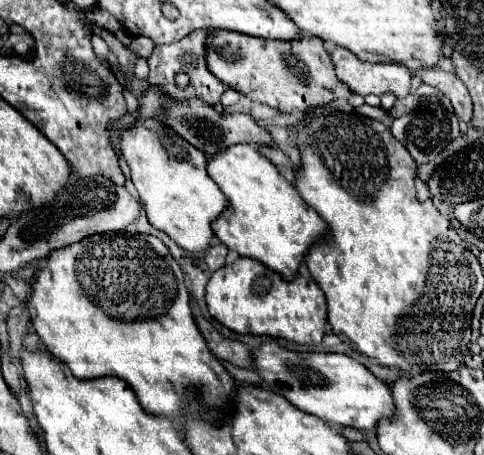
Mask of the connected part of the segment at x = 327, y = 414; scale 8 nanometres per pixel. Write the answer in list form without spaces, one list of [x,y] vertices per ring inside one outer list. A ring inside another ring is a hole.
[[[264,342],[252,352],[254,372],[272,392],[284,396],[300,410],[328,424],[370,430],[380,418],[394,414],[394,402],[386,382],[380,382],[360,362],[332,352],[294,352],[278,342]]]

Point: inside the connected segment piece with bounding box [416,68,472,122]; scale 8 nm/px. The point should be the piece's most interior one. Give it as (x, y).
(446, 82)

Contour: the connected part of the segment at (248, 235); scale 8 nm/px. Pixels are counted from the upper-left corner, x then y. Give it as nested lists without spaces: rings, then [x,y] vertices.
[[[236,144],[208,160],[208,176],[228,198],[226,212],[214,222],[214,236],[226,248],[264,262],[286,280],[296,274],[306,250],[326,232],[324,220],[310,208],[296,188],[252,144]]]

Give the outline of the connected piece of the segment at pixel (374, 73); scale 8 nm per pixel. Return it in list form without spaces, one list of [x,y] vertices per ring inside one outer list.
[[[336,46],[330,52],[334,62],[336,76],[348,84],[348,88],[360,96],[384,92],[394,92],[398,98],[404,98],[410,92],[410,70],[396,64],[368,64],[360,62],[350,50]]]

